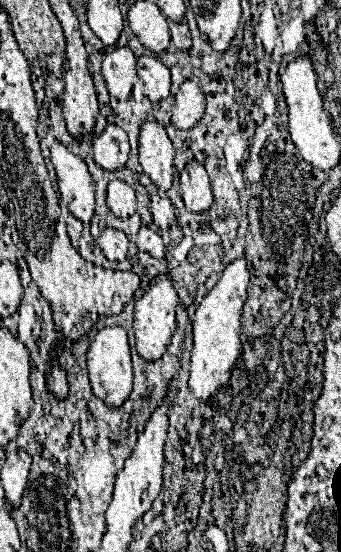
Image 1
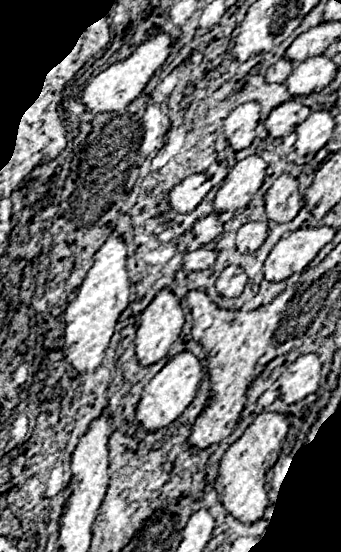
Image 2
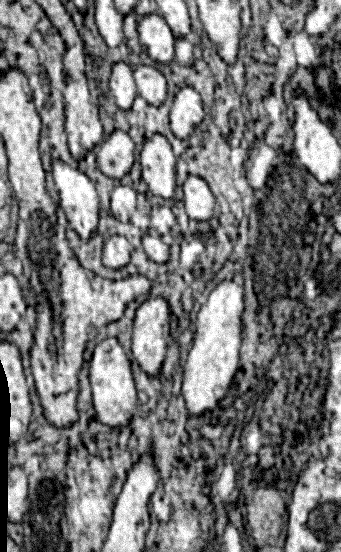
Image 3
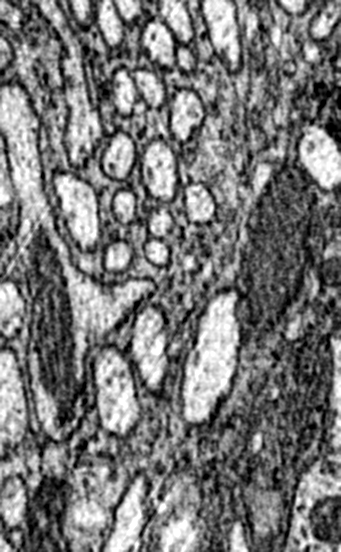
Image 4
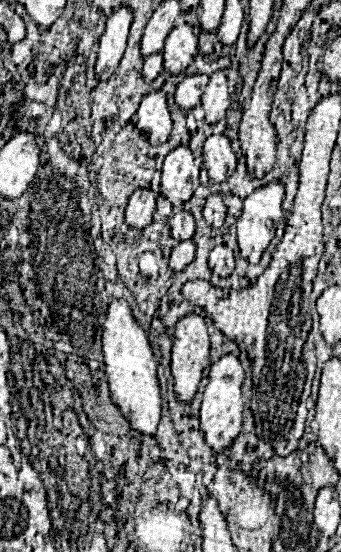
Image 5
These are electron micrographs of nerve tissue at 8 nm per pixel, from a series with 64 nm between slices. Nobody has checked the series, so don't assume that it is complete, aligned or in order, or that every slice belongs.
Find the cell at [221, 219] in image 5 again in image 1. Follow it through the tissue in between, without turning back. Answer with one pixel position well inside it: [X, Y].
[122, 201]

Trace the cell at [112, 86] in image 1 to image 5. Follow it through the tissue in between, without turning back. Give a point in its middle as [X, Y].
[215, 101]

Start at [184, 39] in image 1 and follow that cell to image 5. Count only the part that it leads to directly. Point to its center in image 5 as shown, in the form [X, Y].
[153, 64]

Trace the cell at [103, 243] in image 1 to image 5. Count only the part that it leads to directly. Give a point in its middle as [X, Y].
[221, 261]

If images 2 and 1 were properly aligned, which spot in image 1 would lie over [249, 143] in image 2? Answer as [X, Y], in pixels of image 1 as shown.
[172, 121]

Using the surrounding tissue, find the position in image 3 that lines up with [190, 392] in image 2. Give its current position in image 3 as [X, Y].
[93, 365]

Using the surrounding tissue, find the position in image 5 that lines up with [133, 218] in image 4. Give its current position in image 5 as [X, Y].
[207, 218]

